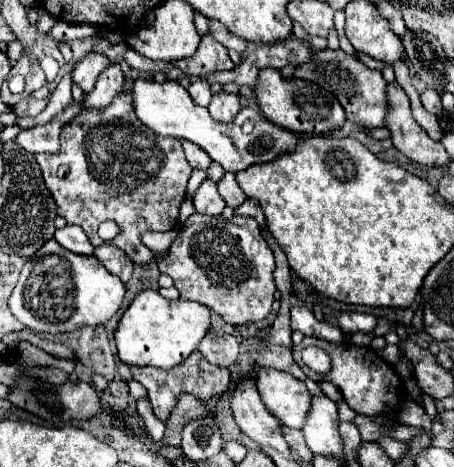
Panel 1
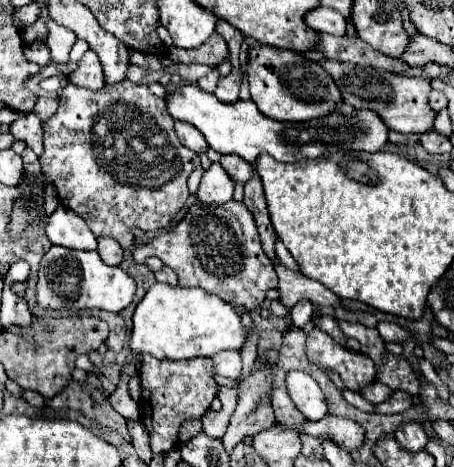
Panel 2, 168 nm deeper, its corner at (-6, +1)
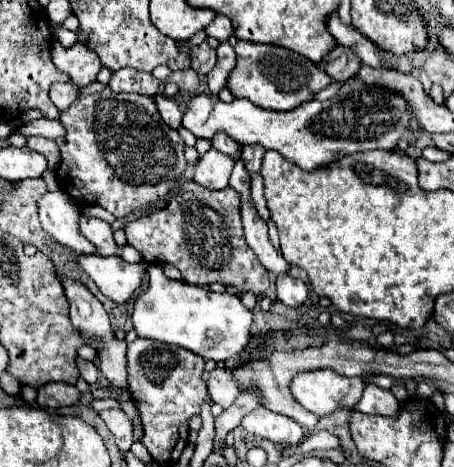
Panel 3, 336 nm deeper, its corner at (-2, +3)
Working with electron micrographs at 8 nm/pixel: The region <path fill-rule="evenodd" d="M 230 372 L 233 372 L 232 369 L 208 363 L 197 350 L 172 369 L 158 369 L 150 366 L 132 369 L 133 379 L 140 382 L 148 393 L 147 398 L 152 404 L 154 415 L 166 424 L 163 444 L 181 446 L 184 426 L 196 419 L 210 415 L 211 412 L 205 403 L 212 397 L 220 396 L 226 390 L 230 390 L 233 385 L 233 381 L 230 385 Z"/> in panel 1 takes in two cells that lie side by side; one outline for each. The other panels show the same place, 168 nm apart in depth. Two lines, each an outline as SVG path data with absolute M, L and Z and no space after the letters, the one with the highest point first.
M197 350L172 369L158 369L150 366L132 369L133 379L140 382L148 393L147 398L152 404L154 415L164 423L170 418L171 411L176 407L176 402L183 394L193 395L193 398L205 404L212 397L220 396L226 390L230 390L233 385L233 381L230 385L230 372L233 372L232 369L208 363Z
M183 394L176 402L176 407L171 411L170 418L166 421L166 432L163 444L181 446L182 431L187 423L210 415L206 404L193 398L193 395Z

